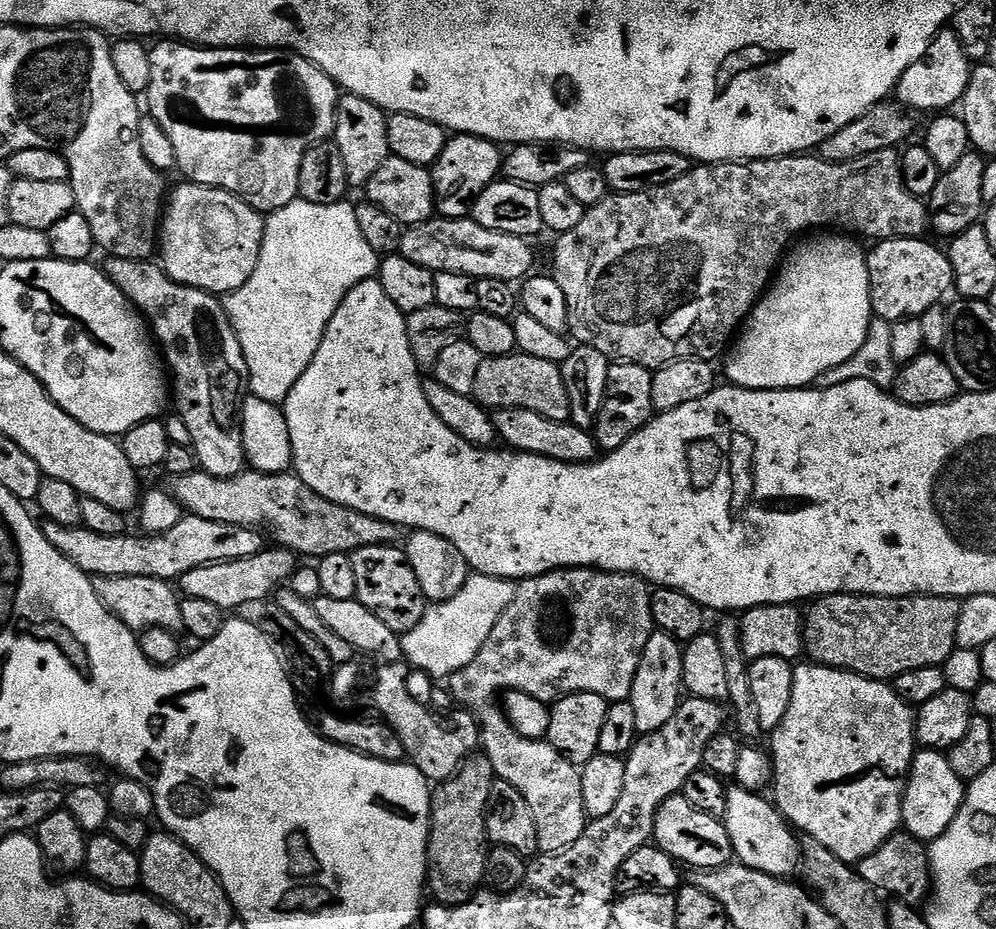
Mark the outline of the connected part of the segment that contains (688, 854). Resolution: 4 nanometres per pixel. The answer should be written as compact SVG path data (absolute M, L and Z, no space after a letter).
M683 794L671 796L660 808L656 815L654 844L688 870L717 869L728 866L734 860L730 834L724 829L724 821L702 814L702 810L686 802Z

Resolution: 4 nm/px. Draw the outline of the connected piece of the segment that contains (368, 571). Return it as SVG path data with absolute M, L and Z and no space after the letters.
M366 546L362 550L351 553L354 562L354 575L358 582L356 599L366 610L378 614L390 630L403 634L414 630L418 622L422 622L425 612L428 611L429 601L424 599L422 586L418 586L418 577L405 556L403 547Z

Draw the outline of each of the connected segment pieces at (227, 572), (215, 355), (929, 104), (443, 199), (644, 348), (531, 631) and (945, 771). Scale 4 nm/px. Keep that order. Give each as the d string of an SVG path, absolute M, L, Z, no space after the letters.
M272 546L250 558L198 566L190 570L190 574L180 577L178 588L184 596L214 602L214 606L225 610L244 608L247 604L256 604L259 600L266 599L268 595L269 599L273 594L281 591L291 581L297 567L296 553L288 548Z
M111 257L107 261L106 271L108 277L114 282L114 286L118 286L118 290L122 290L122 294L126 294L126 298L131 304L141 312L150 321L150 331L158 341L159 347L166 353L166 364L170 369L171 375L174 377L174 404L176 400L175 411L186 422L186 427L190 430L190 438L192 439L191 449L196 453L196 463L201 469L210 474L214 474L218 478L230 478L236 476L240 472L245 471L246 457L244 454L244 436L240 433L240 410L244 407L246 397L250 392L248 383L248 367L246 366L246 354L242 350L242 342L238 342L238 334L234 330L234 326L228 317L227 307L222 303L219 295L207 292L201 288L194 286L186 286L174 282L174 278L170 278L164 273L163 267L159 263L149 262L146 260L127 260L126 258Z
M945 30L932 39L926 54L902 74L899 84L896 85L895 99L903 107L909 110L917 108L920 112L932 112L928 114L940 114L945 110L961 103L964 99L964 91L972 77L973 65L968 59L962 42L957 38L955 32Z
M456 134L449 139L430 171L437 213L446 220L462 220L471 213L478 194L482 194L482 190L486 190L486 186L490 186L501 175L502 152L495 140Z
M887 148L887 149L886 149L886 150L878 150L878 151L877 151L877 152L876 152L876 154L875 154L875 155L874 155L874 156L867 156L867 157L866 157L866 158L862 158L862 159L861 159L861 160L855 160L855 161L854 161L854 162L842 162L842 163L841 163L841 164L835 164L835 163L834 163L834 162L826 162L826 161L825 161L825 160L822 160L822 159L820 159L820 157L819 157L819 155L816 155L816 154L801 154L801 155L799 155L799 156L779 156L779 157L778 157L778 158L774 158L774 159L773 159L773 160L745 160L745 161L743 161L743 162L729 162L729 163L726 163L726 164L700 164L700 165L699 165L699 166L692 166L692 167L689 167L689 170L688 170L688 172L687 172L687 173L686 173L686 174L685 174L685 175L684 175L684 176L683 176L683 177L682 177L682 178L678 178L678 179L677 179L677 180L675 180L675 181L674 181L674 182L670 182L670 183L669 183L669 184L663 184L663 185L662 185L662 186L654 186L654 187L653 187L653 188L651 188L651 189L650 189L650 190L642 190L642 191L641 191L641 192L622 192L622 193L619 193L619 194L610 194L610 195L609 195L609 196L607 196L607 198L605 198L605 200L603 200L603 201L602 201L602 202L598 202L598 206L594 206L594 207L593 207L593 208L590 208L590 209L587 209L587 211L585 211L585 213L584 213L584 217L583 217L583 218L582 218L582 222L578 222L578 226L574 226L574 230L570 230L570 231L569 231L569 232L562 232L562 233L559 233L559 236L558 236L558 239L557 239L557 240L560 240L560 241L558 241L558 242L557 242L557 244L556 244L556 253L554 253L554 254L553 254L553 256L552 256L552 268L550 268L550 272L551 272L551 275L553 275L553 276L555 276L555 278L556 278L556 281L557 281L557 282L558 282L558 286L562 286L562 294L566 294L566 310L567 310L567 311L568 311L568 332L569 332L569 333L570 333L570 336L571 336L571 339L572 339L572 340L573 340L573 341L575 341L575 343L576 343L576 344L577 344L577 345L582 345L582 344L585 344L585 345L586 345L586 346L590 346L590 347L591 347L591 348L593 348L593 349L594 349L594 350L602 350L602 354L606 354L606 355L607 355L607 356L608 356L608 358L609 358L609 361L612 361L612 362L623 362L623 363L626 363L626 364L637 364L637 365L638 365L638 366L642 366L642 367L643 367L643 368L650 368L650 369L653 369L653 370L655 370L655 369L658 369L658 368L661 368L661 366L663 366L663 365L664 365L664 364L669 364L669 363L670 363L670 362L674 362L674 361L675 361L675 360L707 360L707 361L709 361L709 362L712 362L712 361L715 361L715 359L714 359L714 358L715 358L715 356L720 356L720 357L723 357L723 356L724 356L724 355L725 355L725 352L726 352L726 349L727 349L727 348L728 348L728 347L729 347L729 345L731 345L731 344L732 344L732 343L733 343L733 340L734 340L734 337L735 337L735 336L736 336L736 335L737 335L737 333L739 333L739 331L740 331L740 329L741 329L741 327L742 327L742 325L743 325L743 323L744 323L744 321L745 321L745 320L747 320L747 318L748 318L748 316L749 316L749 314L751 314L751 313L752 313L752 308L753 308L753 307L754 307L754 306L755 306L755 305L756 305L756 304L757 304L757 303L758 303L758 301L760 301L760 297L761 297L761 296L763 296L763 295L764 295L764 293L765 293L765 292L767 292L767 291L768 291L768 289L769 289L769 287L770 287L770 285L771 285L771 284L772 284L772 283L773 283L773 280L774 280L774 277L775 277L775 276L776 276L776 275L777 275L777 272L778 272L778 269L779 269L779 268L780 268L780 267L781 267L781 264L782 264L782 261L783 261L783 260L784 260L784 259L785 259L785 256L786 256L786 253L787 253L787 252L788 252L788 251L789 251L789 248L790 248L790 245L791 245L791 244L792 244L792 243L793 243L793 241L795 241L795 240L796 240L796 239L797 239L797 238L800 238L800 237L803 237L803 236L804 236L804 235L805 235L805 234L808 234L808 233L804 233L804 234L803 234L803 232L808 232L808 231L810 231L810 230L811 230L811 228L820 228L820 229L816 229L816 230L832 230L832 229L835 229L835 228L832 228L832 227L834 227L834 226L835 226L835 224L837 224L837 226L838 226L838 227L840 227L840 228L837 228L837 229L840 229L840 230L847 230L847 231L848 231L848 232L849 232L849 233L852 233L852 232L857 232L857 234L856 234L856 233L852 233L852 234L855 234L855 235L856 235L856 236L857 236L857 237L860 237L860 236L869 236L869 238L870 238L870 239L872 239L872 242L879 242L879 241L882 241L882 240L901 240L901 239L902 239L902 238L910 238L910 239L911 239L911 240L915 240L915 239L917 239L917 238L920 238L920 237L923 237L923 236L924 236L924 235L925 235L925 233L927 233L927 232L928 232L928 231L929 231L929 228L930 228L930 208L929 208L929 205L928 205L928 204L927 204L927 203L925 203L925 201L924 201L924 200L923 200L923 199L921 199L921 197L919 197L919 196L915 196L915 195L914 195L914 194L910 194L910 190L906 190L906 182L905 182L905 181L904 181L904 179L903 179L903 178L902 178L902 162L901 162L901 161L900 161L900 157L901 157L901 153L900 153L900 152L899 152L899 151L897 151L897 149L895 149L895 148Z
M562 568L559 572L547 572L541 576L532 576L528 580L521 580L516 584L514 602L510 602L510 606L506 606L506 610L500 615L494 630L490 630L490 638L486 638L482 650L478 650L475 658L466 666L462 666L462 670L458 670L447 677L446 684L452 691L453 698L460 703L457 705L476 719L476 724L480 727L480 748L483 755L487 756L494 766L497 777L510 782L510 786L514 786L514 790L518 790L518 794L522 794L522 798L526 798L526 802L530 805L530 810L534 813L534 826L538 826L538 846L541 853L565 852L570 846L574 846L574 842L578 842L578 838L582 838L582 834L588 829L590 819L583 802L581 769L577 765L571 764L558 750L554 750L551 744L522 738L522 734L518 734L518 730L514 730L514 726L508 721L508 715L504 713L503 707L498 703L498 694L505 692L531 692L536 694L541 691L539 688L564 688L560 690L595 690L605 694L621 692L624 695L621 697L631 697L634 678L638 674L638 666L642 658L642 650L646 650L646 642L650 642L654 631L652 593L653 589L648 581L642 580L638 576L631 576L625 572L599 572L596 568Z
M935 750L917 751L912 770L906 777L902 802L902 828L914 838L931 842L946 834L946 830L960 812L964 802L966 781L958 778L947 755Z

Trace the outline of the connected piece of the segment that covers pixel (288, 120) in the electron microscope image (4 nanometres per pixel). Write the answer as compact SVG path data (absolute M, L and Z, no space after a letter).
M160 42L157 48L150 51L152 77L146 93L147 111L170 134L170 142L174 142L174 154L178 154L176 168L184 171L183 179L193 184L201 184L207 188L221 188L224 192L232 192L246 201L255 212L271 214L299 197L298 170L302 170L302 158L306 150L316 144L323 144L336 131L336 108L340 105L341 89L330 79L317 64L310 62L305 56L298 56L287 50L245 50L243 48L201 48L183 42Z

